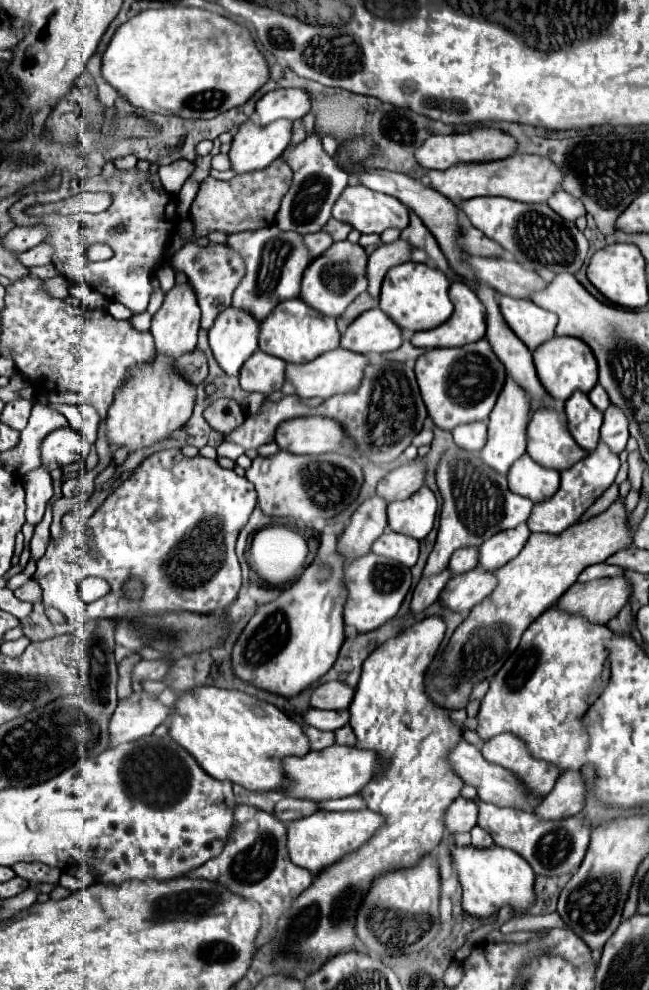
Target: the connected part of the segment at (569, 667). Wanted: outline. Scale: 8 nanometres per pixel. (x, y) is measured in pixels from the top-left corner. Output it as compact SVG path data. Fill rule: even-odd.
M556 606L548 608L536 622L530 624L516 652L490 680L490 688L480 702L476 728L478 736L486 742L488 738L494 738L502 732L510 732L526 744L526 750L532 758L554 764L560 770L560 774L578 772L586 764L586 750L590 746L590 738L580 720L582 714L602 692L602 674L608 660L606 642L610 638L612 630L608 626L588 624L580 616L558 612Z

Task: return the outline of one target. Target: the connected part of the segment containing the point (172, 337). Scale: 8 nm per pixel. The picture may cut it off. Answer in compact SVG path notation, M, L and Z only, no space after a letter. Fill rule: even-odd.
M190 284L174 286L166 294L162 308L152 318L150 332L152 332L154 342L156 342L156 352L166 356L166 358L172 358L172 360L176 360L176 358L180 358L184 354L190 354L196 348L198 328L200 328L200 310L198 310L194 290L190 288Z

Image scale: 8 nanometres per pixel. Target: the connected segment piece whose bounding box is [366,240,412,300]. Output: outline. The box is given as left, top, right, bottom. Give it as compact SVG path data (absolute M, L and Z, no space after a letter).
M396 240L392 244L380 244L372 256L368 258L366 266L366 278L368 278L368 294L376 300L380 296L380 286L386 276L386 272L392 266L404 264L410 260L410 244L404 240Z

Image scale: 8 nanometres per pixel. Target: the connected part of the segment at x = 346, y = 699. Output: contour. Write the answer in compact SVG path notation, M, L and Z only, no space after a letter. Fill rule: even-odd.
M326 682L314 688L310 696L310 706L312 708L322 708L322 710L342 710L348 708L354 698L354 690L342 682Z

